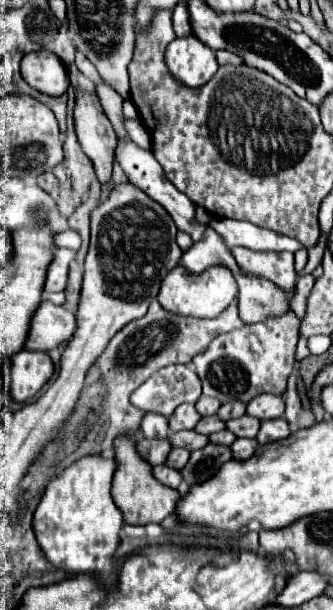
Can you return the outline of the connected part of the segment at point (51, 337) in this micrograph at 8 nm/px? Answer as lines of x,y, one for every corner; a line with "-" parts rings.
43,300
31,316
25,350
51,350
59,342
67,342
75,330
75,314
63,306
55,306

